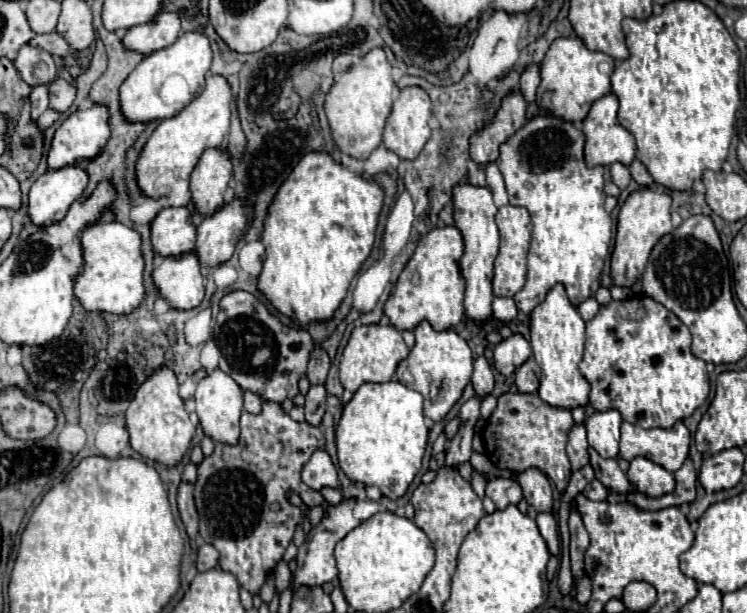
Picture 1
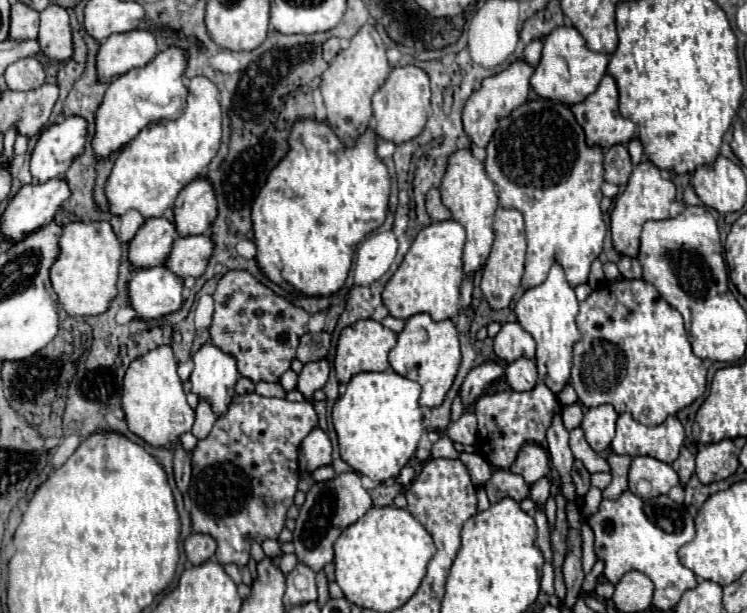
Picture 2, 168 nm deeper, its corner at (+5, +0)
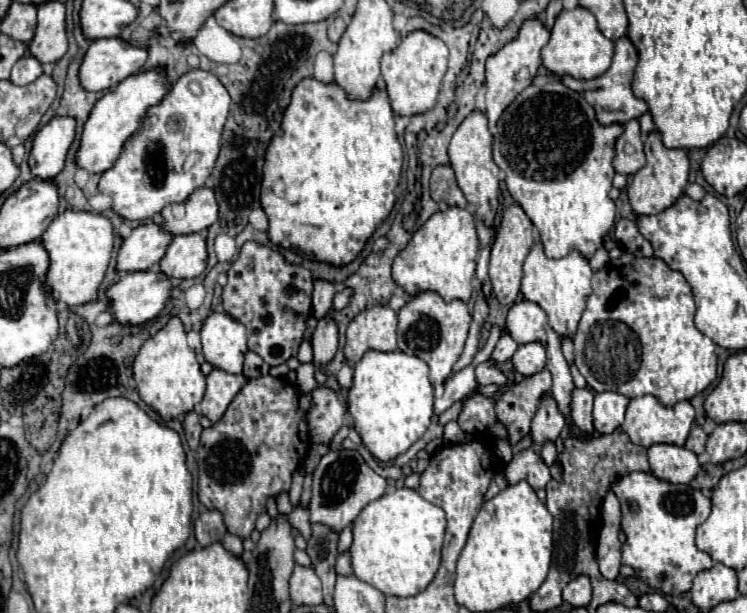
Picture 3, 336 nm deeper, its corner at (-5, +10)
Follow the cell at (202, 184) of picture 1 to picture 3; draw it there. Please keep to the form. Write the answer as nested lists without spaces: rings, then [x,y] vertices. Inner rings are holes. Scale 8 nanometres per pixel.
[[[211,188],[195,190],[185,202],[171,204],[161,210],[163,230],[169,234],[193,234],[209,228],[217,220],[217,202]]]

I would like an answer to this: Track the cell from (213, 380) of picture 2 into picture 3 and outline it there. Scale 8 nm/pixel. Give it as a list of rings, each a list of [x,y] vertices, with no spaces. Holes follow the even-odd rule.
[[[213,310],[201,328],[201,344],[207,362],[231,374],[241,374],[247,352],[247,330],[223,310]]]

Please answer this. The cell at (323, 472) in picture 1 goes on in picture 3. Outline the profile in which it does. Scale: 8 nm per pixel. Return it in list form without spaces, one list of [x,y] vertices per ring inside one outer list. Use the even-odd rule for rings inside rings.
[[[317,386],[313,392],[313,402],[311,410],[307,412],[307,422],[309,422],[309,432],[315,442],[331,442],[335,432],[343,426],[345,418],[345,404],[339,400],[337,392],[327,388],[327,386]]]

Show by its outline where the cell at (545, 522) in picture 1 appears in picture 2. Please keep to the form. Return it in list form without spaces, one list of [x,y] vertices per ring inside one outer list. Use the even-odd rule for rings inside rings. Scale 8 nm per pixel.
[[[541,478],[539,482],[533,484],[531,492],[529,492],[529,498],[543,510],[545,508],[545,502],[549,498],[549,480],[547,478]]]

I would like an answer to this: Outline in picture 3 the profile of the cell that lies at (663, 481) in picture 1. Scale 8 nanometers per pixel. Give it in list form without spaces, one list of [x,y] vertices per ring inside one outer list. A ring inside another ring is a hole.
[[[653,444],[649,448],[649,464],[655,478],[671,484],[689,484],[701,470],[697,454],[675,444]]]

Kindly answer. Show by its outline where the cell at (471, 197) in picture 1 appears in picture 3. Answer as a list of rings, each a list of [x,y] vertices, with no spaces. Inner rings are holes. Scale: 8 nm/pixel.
[[[473,110],[459,124],[459,128],[455,130],[451,144],[449,144],[449,158],[451,158],[455,176],[457,176],[457,184],[463,190],[467,202],[473,204],[477,220],[483,220],[489,228],[493,226],[493,220],[495,220],[495,214],[499,208],[499,178],[497,178],[499,168],[493,162],[491,144],[493,144],[493,136],[487,128],[487,116],[481,110]]]

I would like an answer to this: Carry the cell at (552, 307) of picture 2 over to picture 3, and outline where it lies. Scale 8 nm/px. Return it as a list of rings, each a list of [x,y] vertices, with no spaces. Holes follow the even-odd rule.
[[[535,242],[523,264],[521,294],[523,298],[539,304],[547,312],[549,324],[559,336],[573,336],[579,318],[585,310],[585,296],[591,294],[591,276],[593,270],[589,266],[589,260],[583,254],[579,254],[579,250],[569,252],[565,258],[553,260],[545,256],[541,242]]]

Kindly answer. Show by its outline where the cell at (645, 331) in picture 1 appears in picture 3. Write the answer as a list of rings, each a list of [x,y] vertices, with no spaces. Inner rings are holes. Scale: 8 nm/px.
[[[625,252],[621,258],[593,274],[591,288],[593,292],[587,296],[587,308],[573,336],[575,366],[585,376],[591,390],[613,390],[627,398],[651,394],[659,398],[661,404],[673,406],[681,400],[691,400],[717,378],[715,344],[701,334],[693,322],[693,290],[681,272],[671,270],[661,258],[635,258],[631,252]]]

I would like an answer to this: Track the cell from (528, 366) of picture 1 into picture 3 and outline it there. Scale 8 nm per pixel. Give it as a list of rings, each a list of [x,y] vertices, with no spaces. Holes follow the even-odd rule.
[[[529,342],[529,344],[521,344],[511,360],[517,372],[521,372],[523,376],[533,376],[543,370],[547,358],[539,342]]]

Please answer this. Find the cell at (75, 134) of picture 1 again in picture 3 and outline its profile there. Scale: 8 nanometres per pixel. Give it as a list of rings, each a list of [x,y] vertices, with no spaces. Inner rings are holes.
[[[53,116],[33,138],[29,156],[31,174],[41,180],[53,180],[65,166],[65,156],[75,138],[75,120]]]

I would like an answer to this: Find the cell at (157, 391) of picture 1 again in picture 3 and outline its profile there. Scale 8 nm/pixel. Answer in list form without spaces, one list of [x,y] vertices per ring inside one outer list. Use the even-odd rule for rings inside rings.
[[[173,316],[155,336],[145,340],[133,362],[133,376],[139,396],[163,418],[181,418],[197,408],[205,394],[205,376],[199,370],[197,356],[187,344],[185,328],[177,316]]]

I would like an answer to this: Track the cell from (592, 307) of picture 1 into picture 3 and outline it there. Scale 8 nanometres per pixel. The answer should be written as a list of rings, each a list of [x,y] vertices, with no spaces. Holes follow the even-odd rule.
[[[599,248],[599,250],[591,256],[589,262],[591,262],[591,268],[597,272],[599,268],[603,268],[603,266],[609,262],[609,252],[607,252],[605,248]]]

